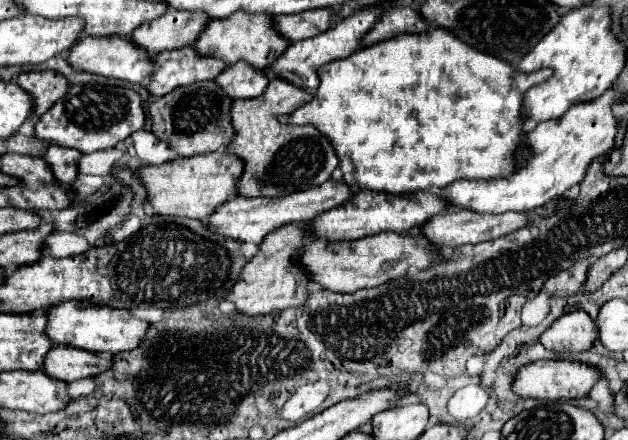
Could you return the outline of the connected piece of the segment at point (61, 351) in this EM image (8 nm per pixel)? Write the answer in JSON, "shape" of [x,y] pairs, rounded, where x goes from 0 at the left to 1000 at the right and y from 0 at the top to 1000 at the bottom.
{"shape":[[[110,786],[81,791],[72,814],[68,845],[75,845],[88,864],[116,868],[129,859],[151,859],[154,850],[174,841],[180,832],[177,814],[158,814],[148,800]]]}

